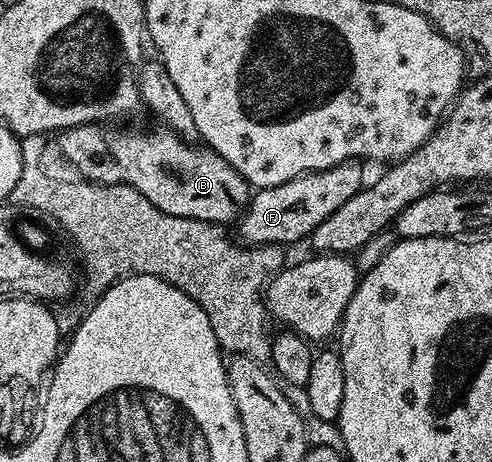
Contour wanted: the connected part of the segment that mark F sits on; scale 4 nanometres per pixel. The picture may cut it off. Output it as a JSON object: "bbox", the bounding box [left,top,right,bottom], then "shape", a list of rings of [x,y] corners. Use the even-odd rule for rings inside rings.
{"bbox":[238,160,364,247],"shape":[[[358,160],[347,161],[319,173],[303,173],[277,187],[258,190],[238,218],[238,236],[251,247],[284,247],[302,237],[303,240],[310,238],[312,231],[325,223],[345,199],[353,199],[353,195],[364,188],[362,168],[364,166]]]}

